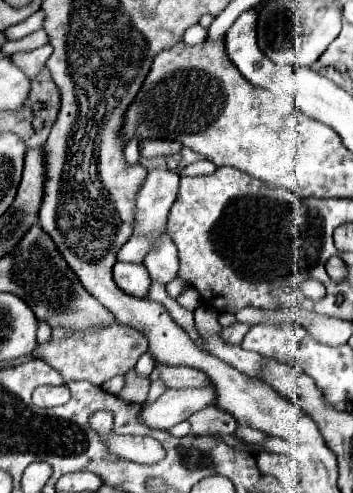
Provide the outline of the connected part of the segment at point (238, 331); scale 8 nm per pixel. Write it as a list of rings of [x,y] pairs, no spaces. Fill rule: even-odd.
[[[234,322],[232,326],[226,326],[226,328],[222,328],[222,338],[226,340],[226,342],[230,342],[230,344],[240,344],[242,342],[242,338],[244,338],[244,334],[250,330],[250,326],[248,324],[242,324],[242,322]]]

